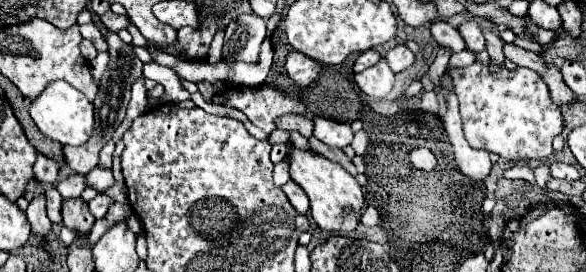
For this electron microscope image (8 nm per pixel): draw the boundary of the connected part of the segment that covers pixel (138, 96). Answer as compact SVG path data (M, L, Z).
M140 76L136 82L134 82L134 88L132 88L132 98L130 98L130 104L128 104L128 110L126 110L126 116L122 120L122 124L116 128L112 136L114 142L120 141L124 135L124 130L132 124L132 120L136 116L142 116L144 112L148 110L148 100L146 100L146 88L144 88L144 76Z

